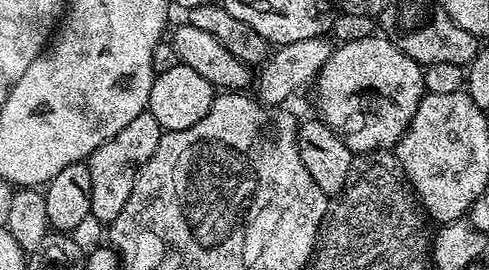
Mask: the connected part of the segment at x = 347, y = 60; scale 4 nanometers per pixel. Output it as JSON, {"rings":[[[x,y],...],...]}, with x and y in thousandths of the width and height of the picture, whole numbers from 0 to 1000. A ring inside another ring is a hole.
{"rings":[[[763,122],[732,137],[732,152],[695,159],[642,296],[652,437],[675,463],[675,478],[683,478],[683,493],[691,493],[691,507],[699,507],[699,522],[708,522],[724,567],[808,548],[830,493],[855,389],[867,370],[871,326],[865,270],[861,237],[830,211],[830,196],[822,196],[822,181],[814,181],[814,167],[806,167],[783,122]]]}

